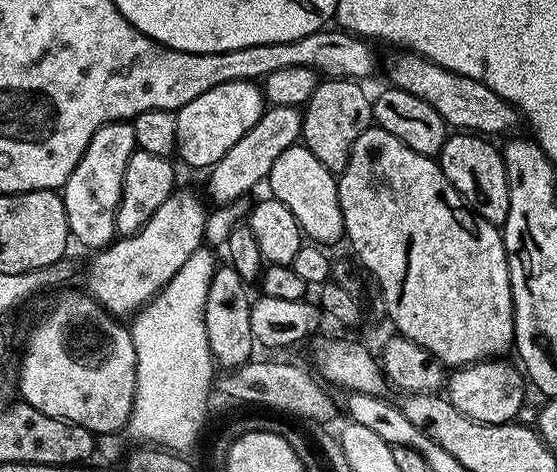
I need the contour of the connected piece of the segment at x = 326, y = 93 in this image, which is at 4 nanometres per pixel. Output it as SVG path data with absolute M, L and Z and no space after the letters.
M326 78L316 86L312 98L301 109L302 147L312 150L312 155L328 171L340 174L348 166L348 158L352 154L352 146L356 146L356 138L371 127L374 119L374 105L371 97L361 88L354 78Z

